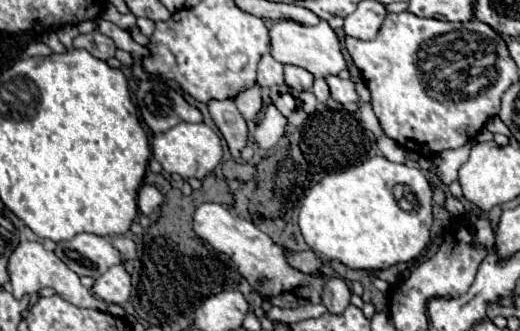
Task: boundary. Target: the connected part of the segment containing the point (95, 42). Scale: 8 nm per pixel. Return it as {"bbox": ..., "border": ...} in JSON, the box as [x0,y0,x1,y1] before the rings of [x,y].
{"bbox":[74,31,116,61],"border":[[[90,31],[86,35],[78,35],[74,39],[74,47],[76,49],[86,49],[88,53],[92,53],[94,57],[98,57],[102,61],[114,57],[114,53],[116,53],[114,41],[106,35],[102,35],[100,31]]]}

